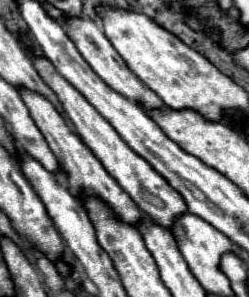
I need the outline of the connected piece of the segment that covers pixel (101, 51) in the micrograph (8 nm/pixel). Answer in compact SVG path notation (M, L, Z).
M67 19L63 21L63 27L67 31L67 35L73 39L73 43L77 45L79 53L83 55L83 59L91 65L91 69L117 93L121 93L123 97L127 97L129 101L139 103L145 111L157 111L157 109L165 109L165 103L161 103L159 95L153 95L153 91L149 91L149 87L145 87L141 83L141 79L137 79L137 75L133 75L133 71L129 71L129 67L125 67L125 61L121 59L121 55L117 55L115 47L109 43L109 39L105 37L105 33L101 31L101 27L91 21L91 19Z

